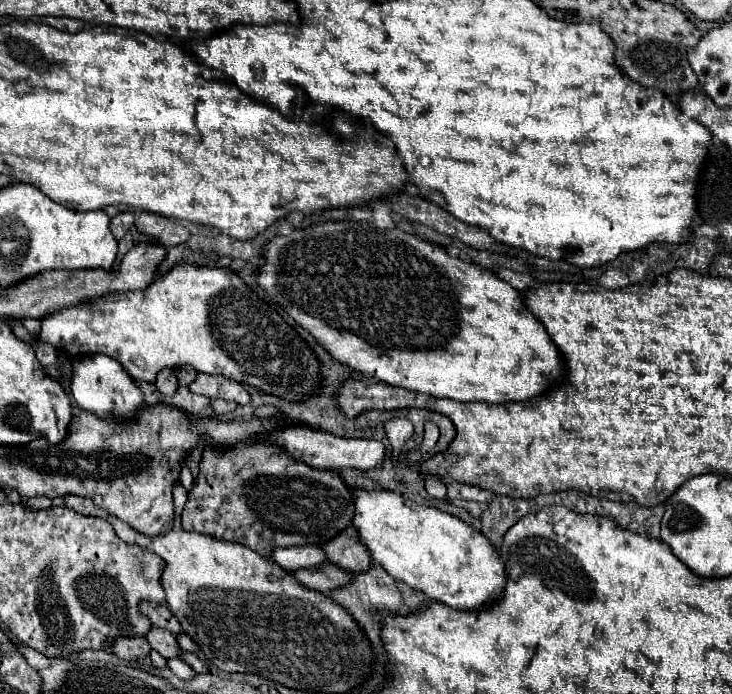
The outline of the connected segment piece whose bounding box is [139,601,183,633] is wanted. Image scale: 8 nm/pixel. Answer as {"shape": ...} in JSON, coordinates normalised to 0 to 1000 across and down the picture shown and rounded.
{"shape":[[[198,866],[198,869],[190,872],[190,878],[206,895],[209,903],[223,903],[223,906],[228,906],[234,912],[247,912],[250,909],[245,895],[231,883],[231,878],[225,872],[212,872],[212,869]]]}

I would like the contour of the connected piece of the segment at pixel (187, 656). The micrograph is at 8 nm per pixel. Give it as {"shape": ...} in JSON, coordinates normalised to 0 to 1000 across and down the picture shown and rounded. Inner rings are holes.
{"shape":[[[247,938],[247,947],[245,947],[247,952],[253,952],[266,970],[283,970],[286,964],[283,964],[283,955],[280,952],[275,952],[275,950],[269,950],[264,941],[255,941],[255,938]]]}

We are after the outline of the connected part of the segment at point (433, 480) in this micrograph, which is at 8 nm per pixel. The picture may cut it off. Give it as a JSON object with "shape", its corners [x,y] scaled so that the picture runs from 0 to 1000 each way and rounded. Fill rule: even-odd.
{"shape":[[[583,687],[583,690],[581,690],[581,707],[586,710],[586,716],[608,719],[608,699],[605,699],[605,693],[597,690],[597,687]]]}

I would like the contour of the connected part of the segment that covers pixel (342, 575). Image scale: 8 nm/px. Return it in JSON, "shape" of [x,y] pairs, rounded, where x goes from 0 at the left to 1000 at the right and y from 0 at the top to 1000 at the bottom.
{"shape":[[[444,808],[433,817],[422,817],[422,820],[408,820],[398,826],[411,843],[417,843],[419,849],[428,852],[439,852],[439,854],[449,854],[452,849],[460,849],[471,840],[477,840],[480,826],[463,820],[460,814]]]}

